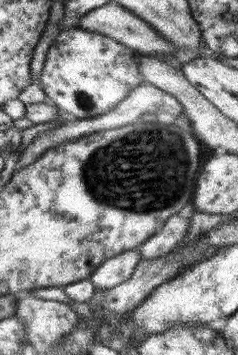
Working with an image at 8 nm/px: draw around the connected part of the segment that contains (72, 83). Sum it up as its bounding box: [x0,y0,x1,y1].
[41,28,144,119]

